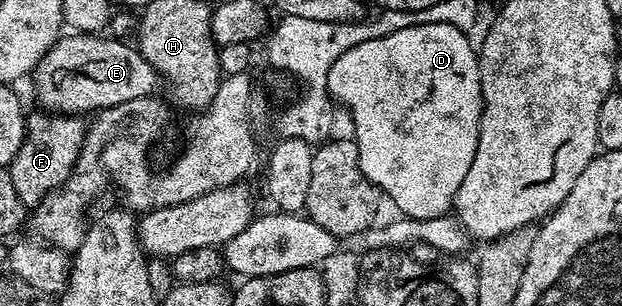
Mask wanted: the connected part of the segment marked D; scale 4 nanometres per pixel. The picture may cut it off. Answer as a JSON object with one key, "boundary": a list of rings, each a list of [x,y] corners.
{"boundary":[[[451,24],[415,25],[414,28],[402,29],[390,36],[379,37],[378,40],[365,41],[355,48],[343,53],[329,73],[328,94],[344,110],[349,111],[354,119],[354,140],[359,153],[359,165],[366,177],[376,185],[378,192],[385,195],[398,207],[400,214],[406,219],[434,219],[440,215],[450,214],[454,206],[459,185],[463,185],[463,177],[467,177],[467,169],[471,169],[471,161],[475,161],[475,149],[479,145],[481,132],[481,111],[485,107],[481,92],[481,64],[478,52],[469,44],[470,36]]]}

